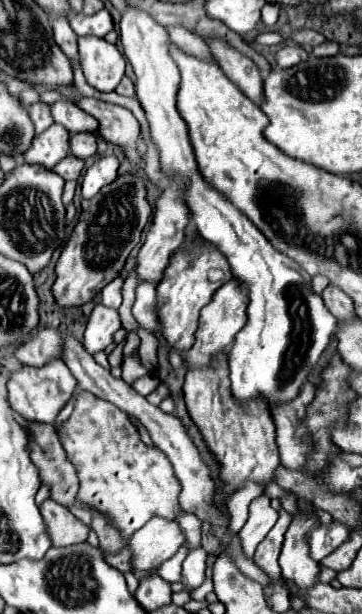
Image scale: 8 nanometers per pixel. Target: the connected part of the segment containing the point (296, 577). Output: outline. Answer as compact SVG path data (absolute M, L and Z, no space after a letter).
M319 516L305 518L303 522L291 522L283 550L279 556L279 566L283 570L283 576L289 578L299 588L307 588L317 584L319 564L315 564L307 554L307 534L311 534L311 526L319 524Z

